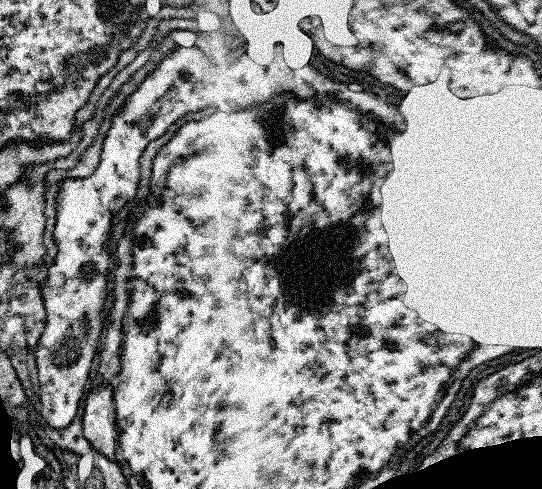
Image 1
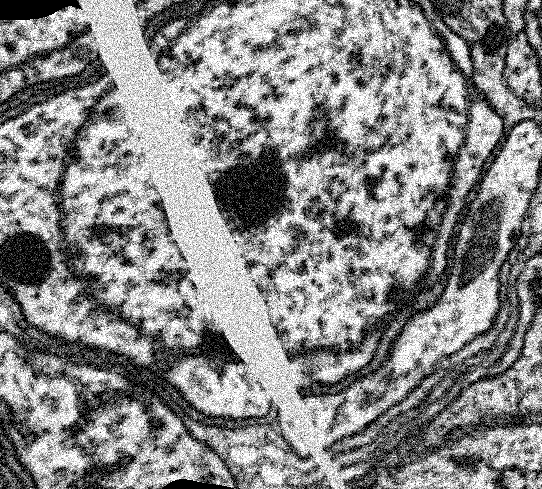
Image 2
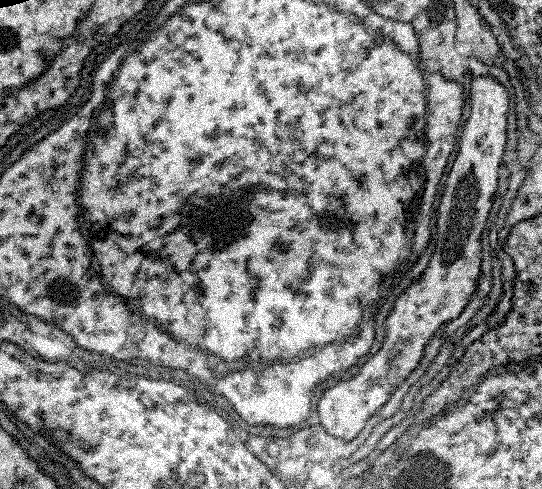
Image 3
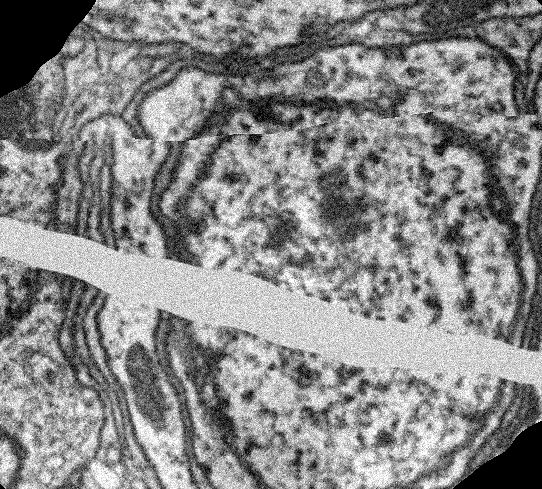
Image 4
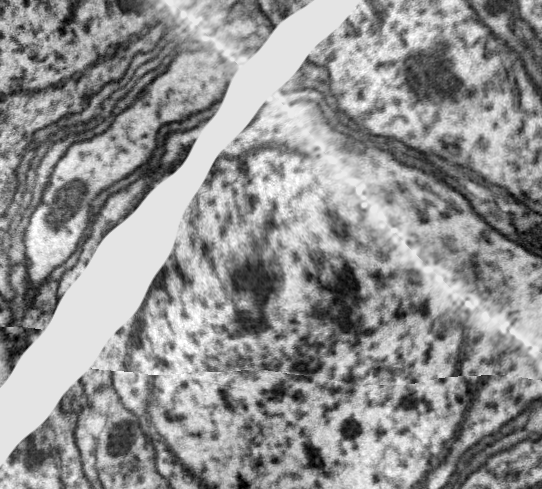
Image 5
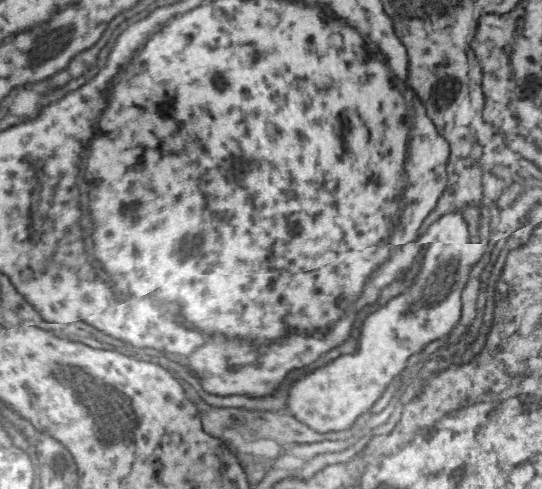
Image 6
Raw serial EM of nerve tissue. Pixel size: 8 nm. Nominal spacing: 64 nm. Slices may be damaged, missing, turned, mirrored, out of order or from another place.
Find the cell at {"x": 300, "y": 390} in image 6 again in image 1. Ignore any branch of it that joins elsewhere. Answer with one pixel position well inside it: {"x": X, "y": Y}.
{"x": 72, "y": 294}

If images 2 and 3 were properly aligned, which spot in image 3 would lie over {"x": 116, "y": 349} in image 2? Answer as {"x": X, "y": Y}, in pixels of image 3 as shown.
{"x": 166, "y": 364}

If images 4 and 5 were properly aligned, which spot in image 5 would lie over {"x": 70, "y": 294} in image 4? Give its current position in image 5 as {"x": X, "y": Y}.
{"x": 70, "y": 108}

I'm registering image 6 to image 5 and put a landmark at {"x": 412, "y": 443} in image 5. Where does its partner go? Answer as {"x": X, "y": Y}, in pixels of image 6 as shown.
{"x": 153, "y": 72}

